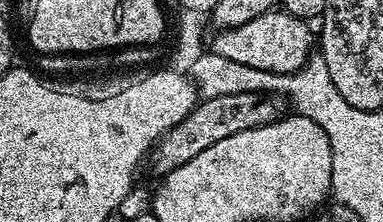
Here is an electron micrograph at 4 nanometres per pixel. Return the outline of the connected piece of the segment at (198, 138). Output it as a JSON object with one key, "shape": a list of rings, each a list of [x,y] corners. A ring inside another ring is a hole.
{"shape":[[[248,91],[246,93],[235,93],[234,95],[214,95],[203,98],[174,127],[170,127],[159,141],[152,146],[146,157],[146,165],[149,165],[157,178],[163,179],[174,167],[182,167],[182,163],[190,163],[194,155],[206,151],[206,147],[214,147],[214,143],[222,139],[230,139],[230,135],[238,135],[238,131],[246,131],[254,127],[262,127],[280,120],[289,112],[290,102],[287,97],[280,93],[259,93]]]}

